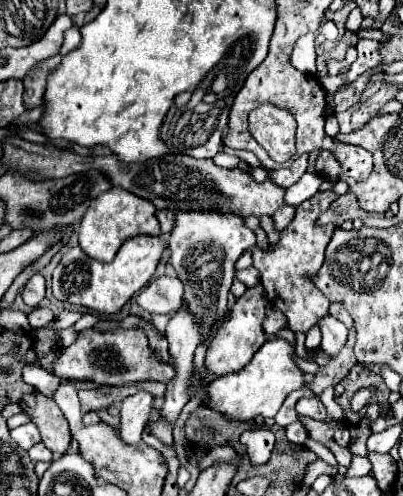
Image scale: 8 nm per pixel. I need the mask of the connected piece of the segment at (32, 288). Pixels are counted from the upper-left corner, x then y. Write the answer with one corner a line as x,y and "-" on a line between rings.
35,274
23,288
23,302
27,306
37,306
43,298
45,298
45,278
41,274

